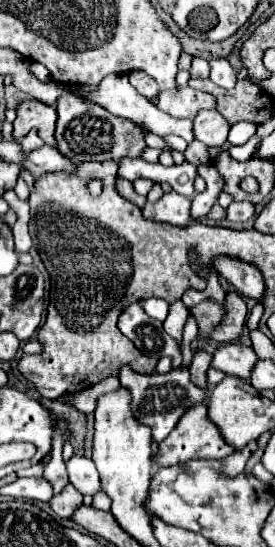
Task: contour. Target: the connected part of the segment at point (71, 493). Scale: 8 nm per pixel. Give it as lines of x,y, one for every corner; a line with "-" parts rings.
69,483
60,494
52,497
49,506
58,517
67,519
71,518
69,514
73,514
73,508
81,506
81,502
83,496

